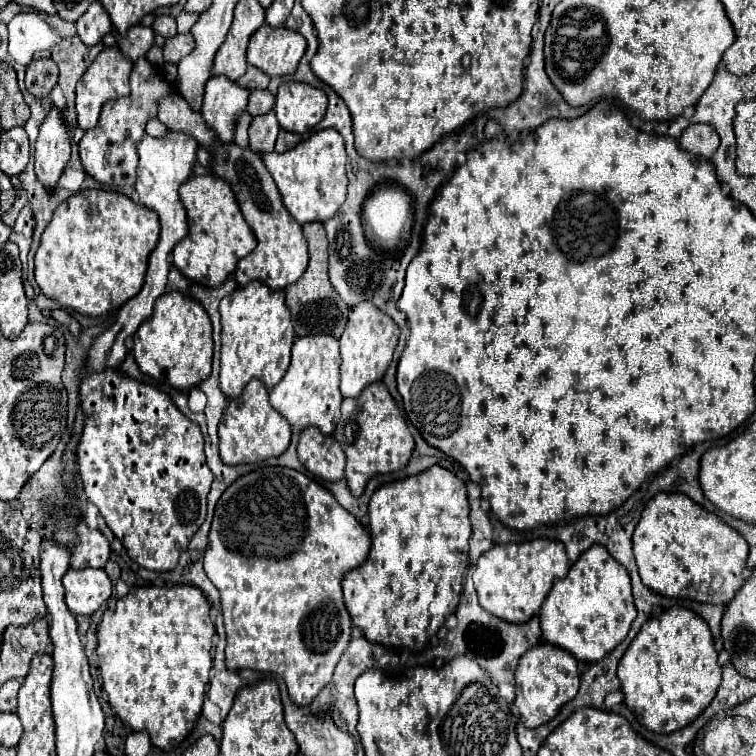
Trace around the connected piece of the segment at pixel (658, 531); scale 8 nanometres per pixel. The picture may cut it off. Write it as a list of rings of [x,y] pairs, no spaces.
[[[657,493],[633,533],[633,555],[649,589],[713,605],[729,603],[743,585],[747,549],[747,541],[735,529],[681,493]]]

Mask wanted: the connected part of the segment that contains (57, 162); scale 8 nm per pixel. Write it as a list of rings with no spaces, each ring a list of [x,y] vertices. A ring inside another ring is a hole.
[[[53,105],[39,127],[39,137],[35,143],[35,173],[37,179],[53,189],[61,177],[71,155],[71,137],[67,133],[65,119],[61,111]]]

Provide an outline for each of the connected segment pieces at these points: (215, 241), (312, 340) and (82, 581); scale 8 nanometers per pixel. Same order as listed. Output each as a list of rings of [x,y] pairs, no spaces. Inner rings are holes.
[[[213,173],[193,175],[181,185],[179,195],[187,209],[189,235],[173,249],[173,263],[187,279],[199,285],[223,285],[237,267],[237,261],[257,247],[255,235],[241,215],[231,185]]]
[[[325,333],[297,337],[293,343],[291,365],[269,395],[271,405],[293,427],[317,427],[321,433],[331,435],[339,421],[339,405],[343,399],[339,393],[339,341]]]
[[[69,569],[63,587],[67,607],[75,615],[93,615],[111,595],[111,581],[103,569]]]

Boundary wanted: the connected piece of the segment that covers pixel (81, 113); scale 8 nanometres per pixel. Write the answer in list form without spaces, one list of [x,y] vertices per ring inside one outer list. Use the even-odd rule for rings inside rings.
[[[105,47],[93,61],[93,65],[89,65],[89,69],[83,73],[83,77],[77,83],[77,91],[75,91],[75,101],[77,101],[77,123],[83,131],[89,131],[97,125],[101,107],[109,101],[109,99],[117,99],[117,97],[125,97],[129,93],[129,73],[133,69],[133,61],[129,61],[129,57],[125,57],[117,47]]]

